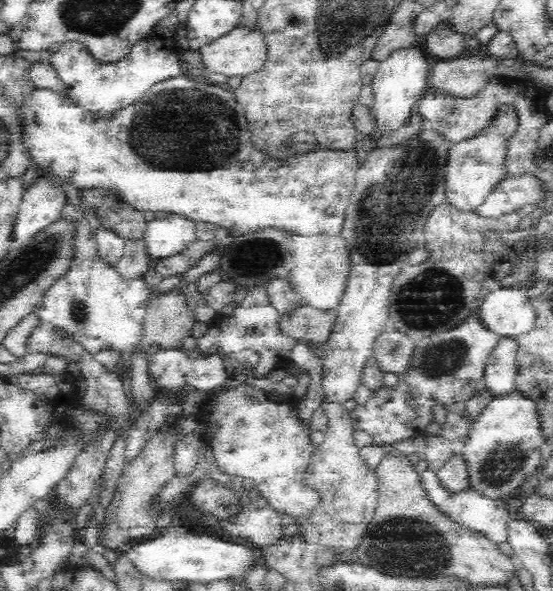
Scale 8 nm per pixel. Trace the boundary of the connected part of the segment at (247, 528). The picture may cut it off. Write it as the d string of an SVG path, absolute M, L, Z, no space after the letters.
M269 504L261 508L242 508L232 519L221 520L220 526L223 533L231 537L251 541L256 551L276 544L284 537L281 514Z

